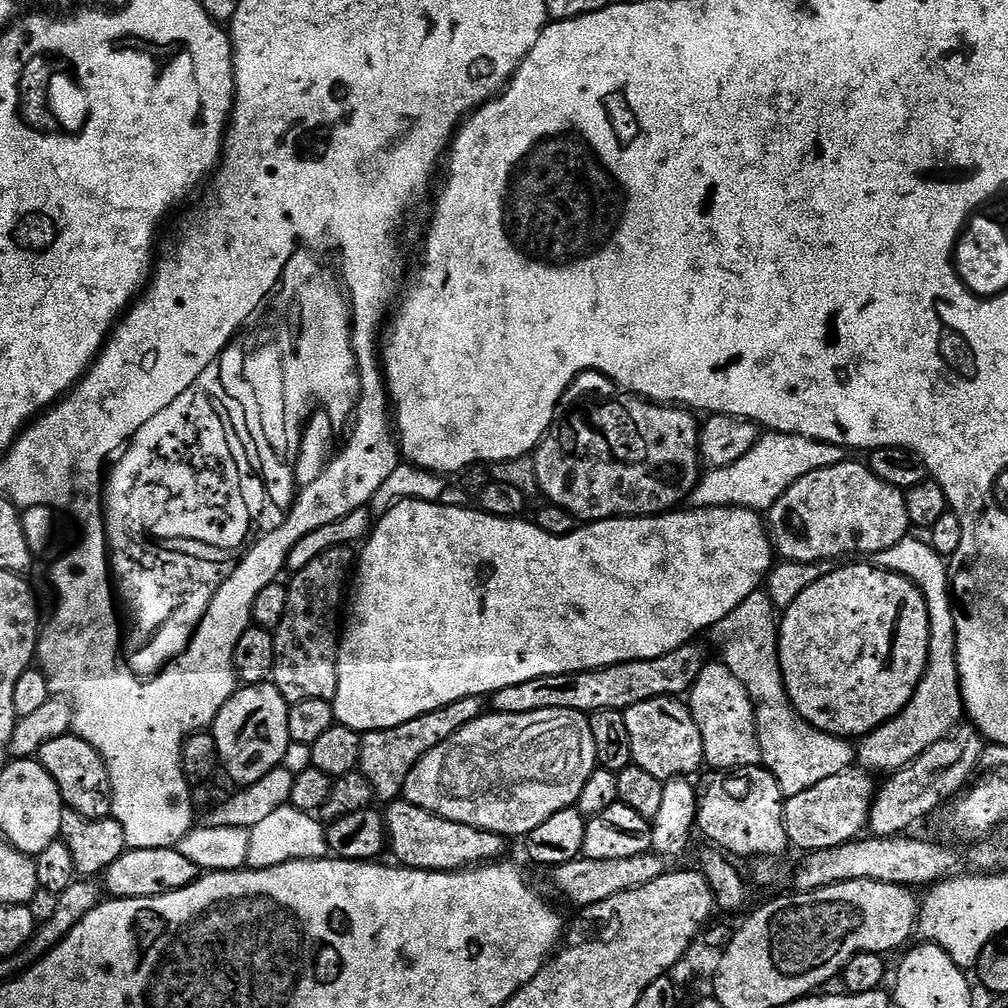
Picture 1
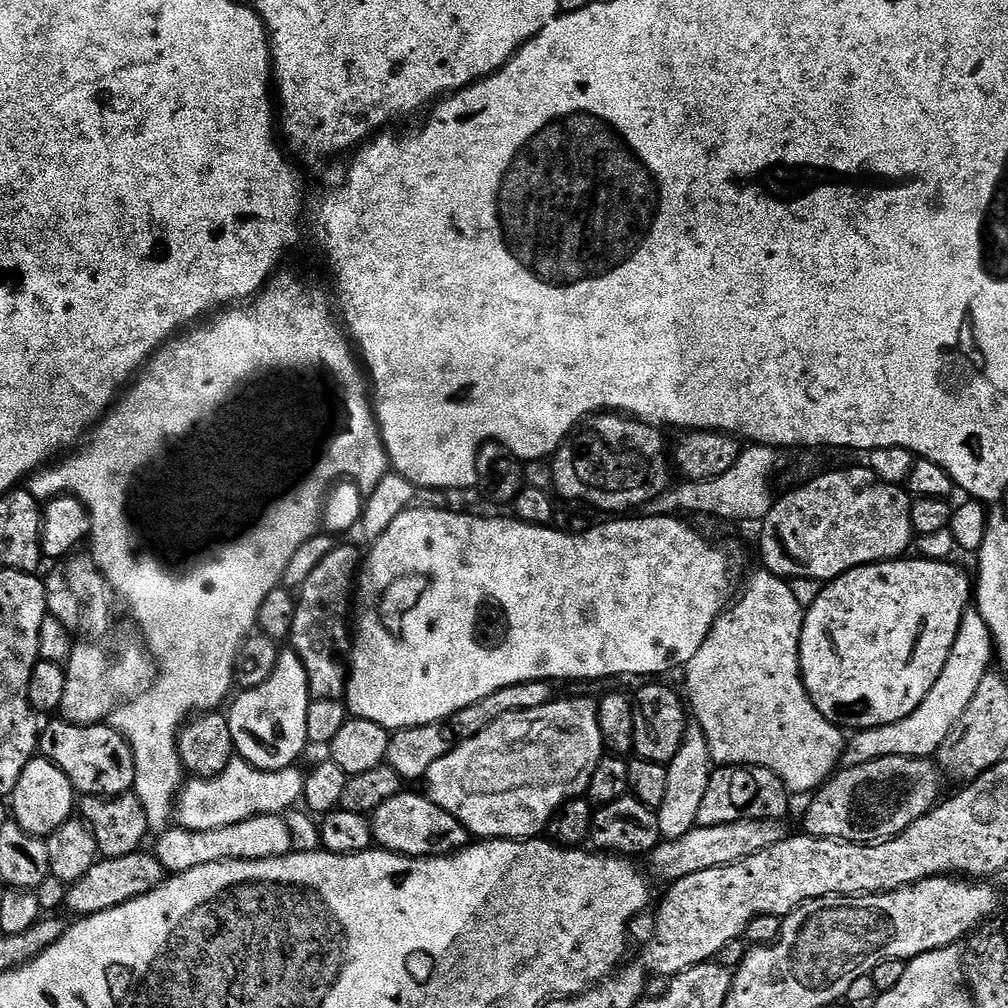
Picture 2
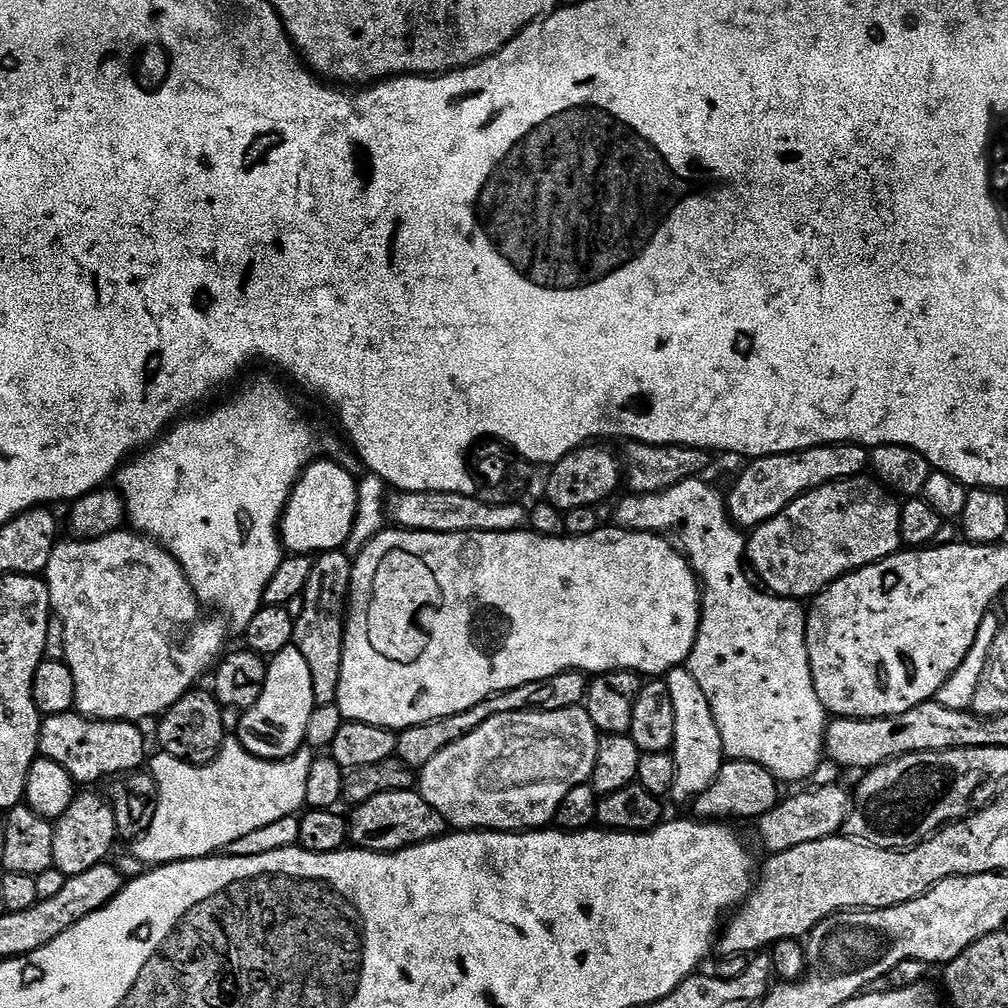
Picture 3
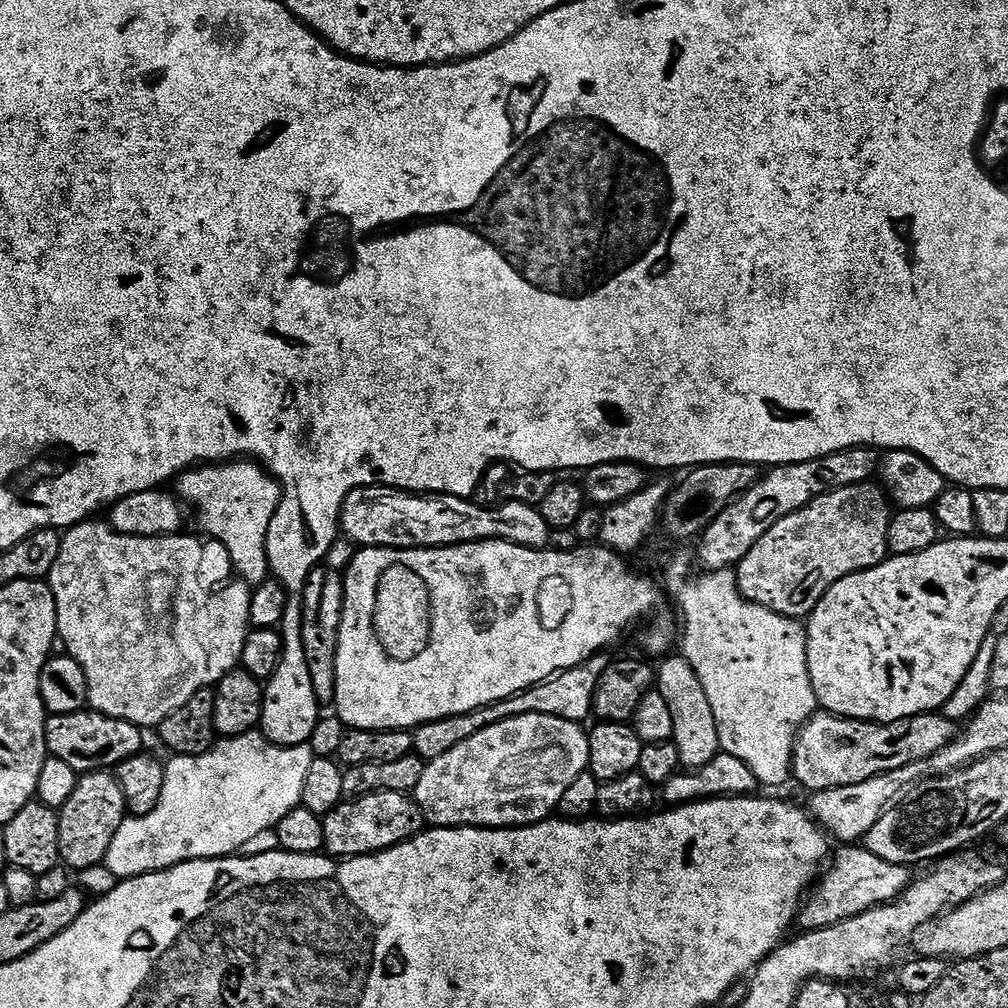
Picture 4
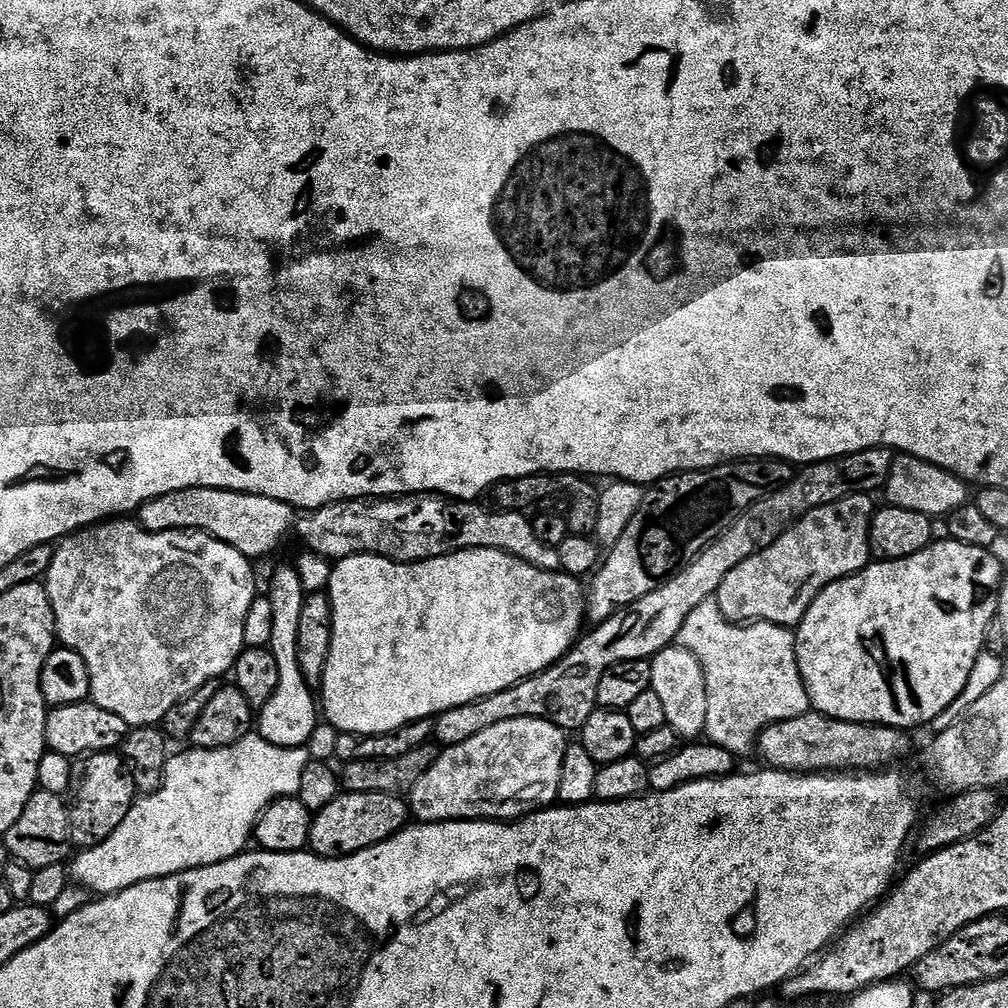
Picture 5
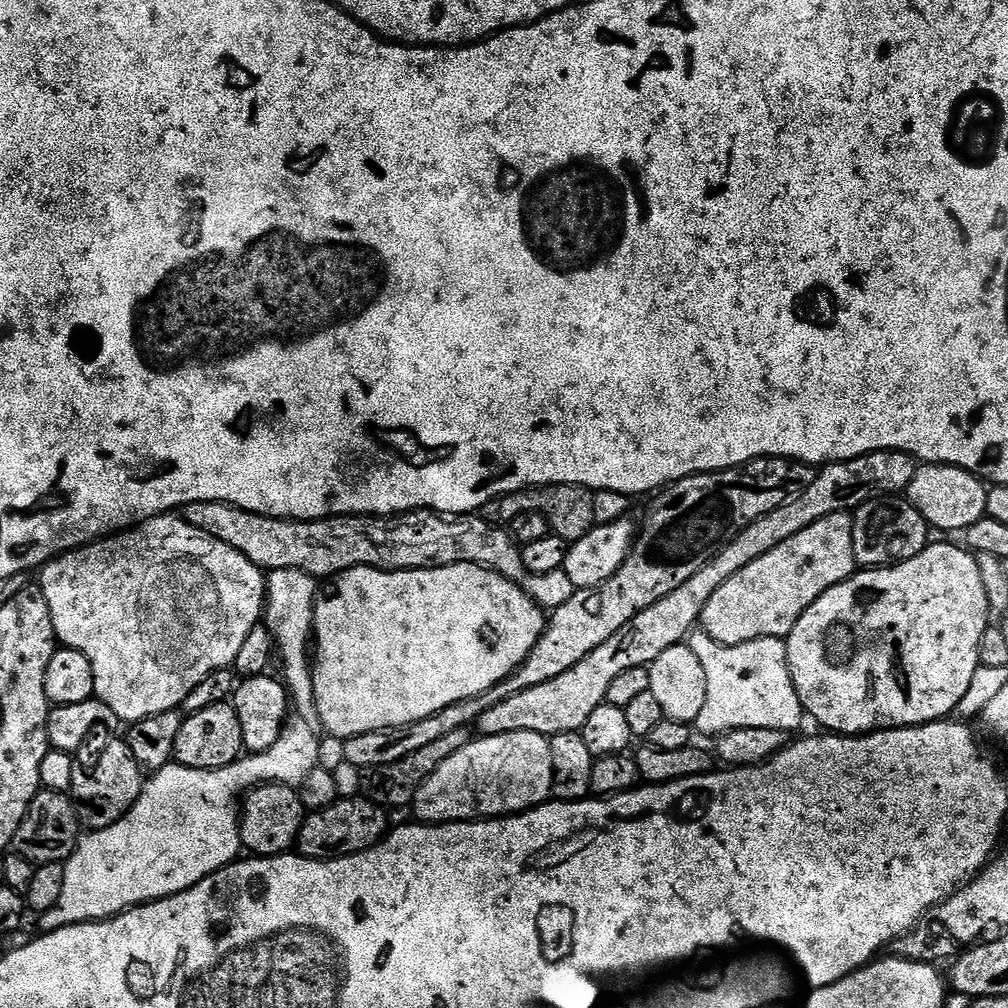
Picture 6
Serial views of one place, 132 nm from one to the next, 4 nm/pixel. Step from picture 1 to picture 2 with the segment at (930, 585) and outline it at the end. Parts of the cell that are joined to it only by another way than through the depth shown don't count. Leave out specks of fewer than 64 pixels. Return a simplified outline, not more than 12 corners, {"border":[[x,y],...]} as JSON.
{"border":[[964,613],[930,694],[844,746],[844,768],[935,757],[994,660],[992,635]]}

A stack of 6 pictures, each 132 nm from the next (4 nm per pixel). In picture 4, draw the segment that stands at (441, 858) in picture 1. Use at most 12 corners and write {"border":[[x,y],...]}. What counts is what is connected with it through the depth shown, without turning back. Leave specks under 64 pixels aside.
{"border":[[407,792],[345,799],[323,817],[323,851],[370,856],[425,831]]}

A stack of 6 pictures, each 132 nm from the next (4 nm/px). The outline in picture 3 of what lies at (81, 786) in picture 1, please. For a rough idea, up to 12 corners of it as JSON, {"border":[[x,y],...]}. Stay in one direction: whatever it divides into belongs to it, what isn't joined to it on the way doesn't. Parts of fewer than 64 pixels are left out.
{"border":[[75,710],[46,716],[39,755],[77,785],[143,765],[144,736],[126,720]]}

